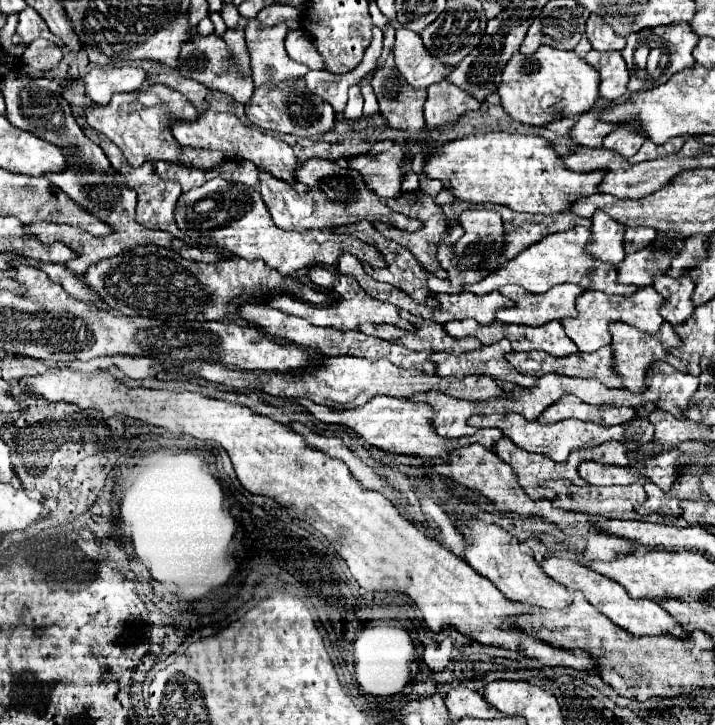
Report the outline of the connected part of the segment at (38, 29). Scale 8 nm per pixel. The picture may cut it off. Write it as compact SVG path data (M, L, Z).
M27 7L25 11L19 13L19 25L17 25L17 33L23 37L23 43L31 43L33 39L37 37L43 37L43 39L49 39L49 41L55 41L53 33L49 31L47 23L39 17L39 13L35 13L35 9Z

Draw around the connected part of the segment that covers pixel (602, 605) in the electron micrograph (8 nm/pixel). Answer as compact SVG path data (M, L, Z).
M553 555L553 557L545 559L545 563L541 567L551 579L565 585L567 589L583 591L583 595L589 599L589 603L597 611L607 615L617 627L625 629L627 633L633 633L633 635L665 635L665 633L669 633L669 635L673 635L677 639L687 637L687 631L659 603L655 603L651 599L637 599L637 601L631 599L629 593L619 583L615 583L609 577L603 577L603 575L587 569L579 561L567 561L567 559L561 559L561 557Z

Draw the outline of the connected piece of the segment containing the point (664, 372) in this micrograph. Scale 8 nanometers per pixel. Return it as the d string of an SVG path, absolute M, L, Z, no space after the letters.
M653 361L645 375L645 387L643 405L653 403L673 417L683 419L683 411L699 387L699 377L681 373L667 361Z

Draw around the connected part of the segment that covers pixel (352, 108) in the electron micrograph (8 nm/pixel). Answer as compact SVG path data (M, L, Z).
M357 85L349 87L349 101L347 101L347 109L343 115L347 119L359 119L363 115L363 95Z

